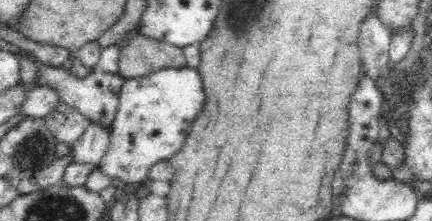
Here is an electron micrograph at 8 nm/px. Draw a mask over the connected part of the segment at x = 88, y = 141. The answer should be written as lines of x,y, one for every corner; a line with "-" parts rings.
90,124
84,134
71,145
71,163
98,167
106,154
110,138
110,127
100,128

